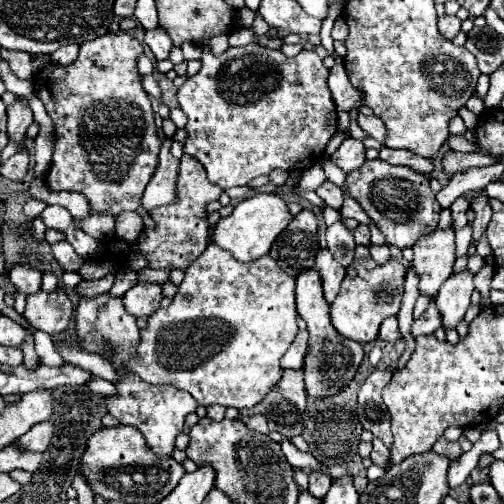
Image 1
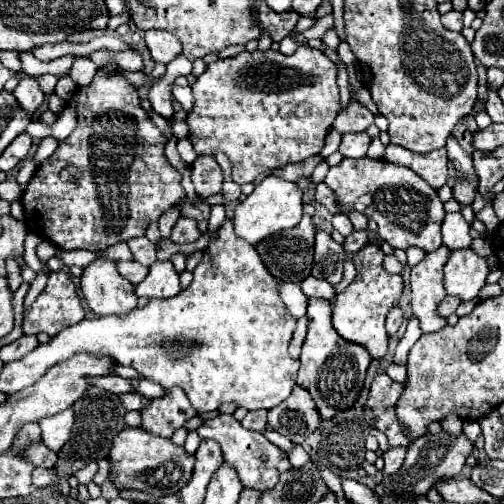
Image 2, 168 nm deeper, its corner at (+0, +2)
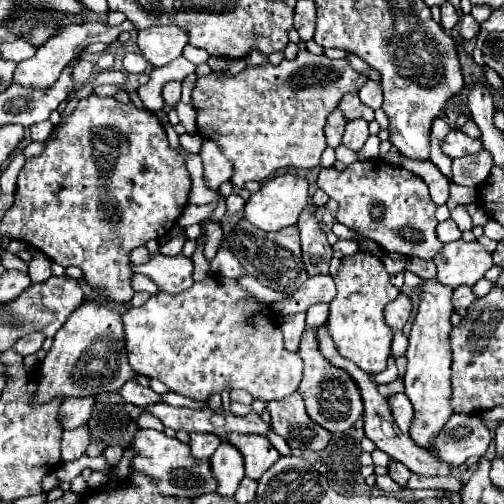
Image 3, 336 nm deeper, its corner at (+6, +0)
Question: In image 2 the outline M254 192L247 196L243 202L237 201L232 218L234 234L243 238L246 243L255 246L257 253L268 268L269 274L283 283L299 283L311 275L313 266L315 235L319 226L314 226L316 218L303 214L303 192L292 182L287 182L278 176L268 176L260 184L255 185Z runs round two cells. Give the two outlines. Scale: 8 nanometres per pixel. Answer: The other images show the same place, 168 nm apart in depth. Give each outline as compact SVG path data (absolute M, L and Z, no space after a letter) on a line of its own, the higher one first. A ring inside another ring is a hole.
M268 176L260 184L255 185L254 192L243 202L237 201L232 218L234 234L243 238L246 243L256 246L268 236L294 228L303 216L303 192L292 182L287 182L278 176Z
M303 214L300 223L294 228L280 230L265 238L264 241L256 245L257 253L262 257L262 261L268 268L269 274L283 283L299 283L307 276L311 275L313 266L315 235L319 226L314 226L316 218L308 214Z

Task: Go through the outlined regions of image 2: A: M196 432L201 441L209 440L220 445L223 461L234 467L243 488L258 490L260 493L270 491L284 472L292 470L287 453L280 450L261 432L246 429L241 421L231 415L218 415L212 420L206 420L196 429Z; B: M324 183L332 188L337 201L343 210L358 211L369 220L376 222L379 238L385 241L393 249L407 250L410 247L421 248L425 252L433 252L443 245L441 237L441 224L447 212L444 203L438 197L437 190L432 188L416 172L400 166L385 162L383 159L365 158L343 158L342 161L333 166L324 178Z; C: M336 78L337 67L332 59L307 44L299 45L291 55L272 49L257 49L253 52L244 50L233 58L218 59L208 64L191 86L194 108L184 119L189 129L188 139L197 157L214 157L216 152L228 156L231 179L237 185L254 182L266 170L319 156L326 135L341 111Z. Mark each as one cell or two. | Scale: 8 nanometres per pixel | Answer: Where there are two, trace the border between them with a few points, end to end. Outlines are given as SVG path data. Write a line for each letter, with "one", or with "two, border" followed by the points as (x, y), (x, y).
A: one
B: one
C: one

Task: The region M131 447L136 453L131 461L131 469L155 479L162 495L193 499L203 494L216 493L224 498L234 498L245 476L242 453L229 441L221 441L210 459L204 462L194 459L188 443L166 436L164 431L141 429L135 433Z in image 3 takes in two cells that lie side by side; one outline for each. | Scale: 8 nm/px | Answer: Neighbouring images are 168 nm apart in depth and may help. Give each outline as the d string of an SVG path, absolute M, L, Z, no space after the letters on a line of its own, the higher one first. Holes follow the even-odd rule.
M141 429L135 433L131 447L136 453L131 461L131 469L155 479L162 495L193 499L203 494L215 493L215 489L218 489L209 459L204 462L194 459L188 443L166 436L164 431Z
M221 441L209 462L218 482L215 493L224 498L234 498L238 485L245 476L242 453L229 441Z

